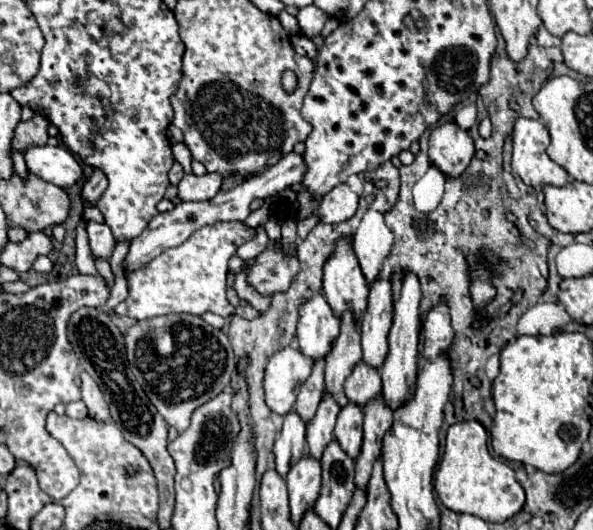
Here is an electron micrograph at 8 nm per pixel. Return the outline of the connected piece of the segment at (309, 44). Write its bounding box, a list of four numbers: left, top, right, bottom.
[291,35,317,59]

